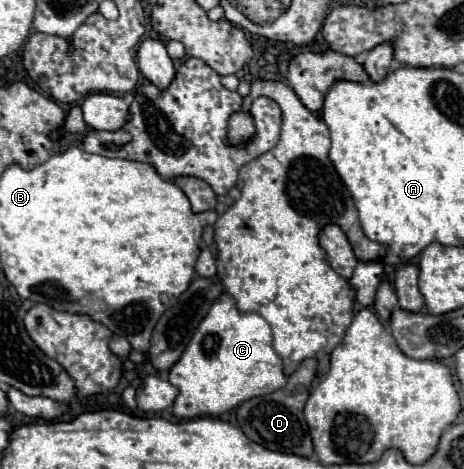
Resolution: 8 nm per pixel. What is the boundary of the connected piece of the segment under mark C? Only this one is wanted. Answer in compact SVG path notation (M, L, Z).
M223 293L197 325L193 339L181 359L169 369L167 379L179 389L173 403L177 419L221 415L247 399L269 395L287 383L281 357L273 349L269 323L257 313L241 313L229 293Z

